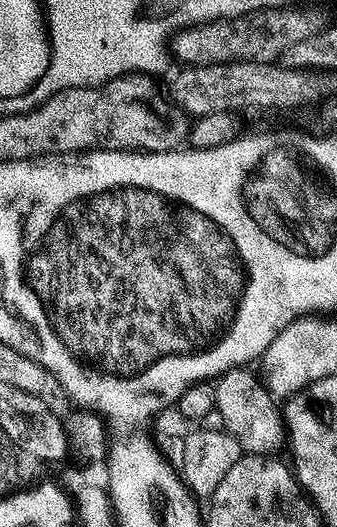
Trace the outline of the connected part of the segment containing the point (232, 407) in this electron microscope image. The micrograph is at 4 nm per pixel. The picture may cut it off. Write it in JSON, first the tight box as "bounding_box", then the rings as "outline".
{"bounding_box":[214,367,284,455],"outline":[[[235,367],[227,373],[222,374],[217,378],[214,390],[216,391],[216,413],[217,416],[222,416],[221,423],[225,431],[230,433],[241,445],[241,448],[246,453],[261,453],[263,455],[273,454],[274,449],[283,448],[284,445],[284,425],[280,420],[280,409],[276,404],[275,398],[272,396],[269,389],[266,388],[263,378],[258,377],[254,373],[249,373],[251,370],[246,367]]]}

